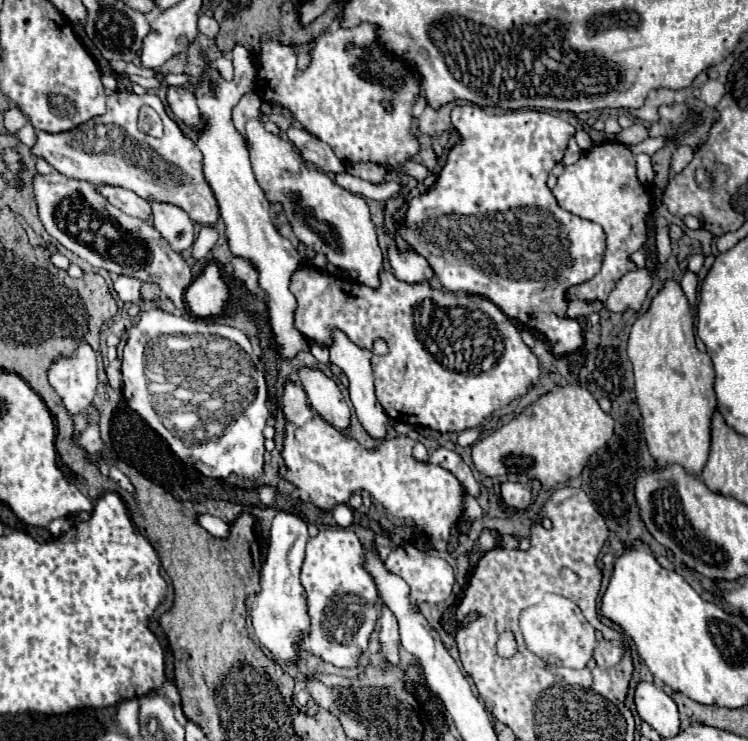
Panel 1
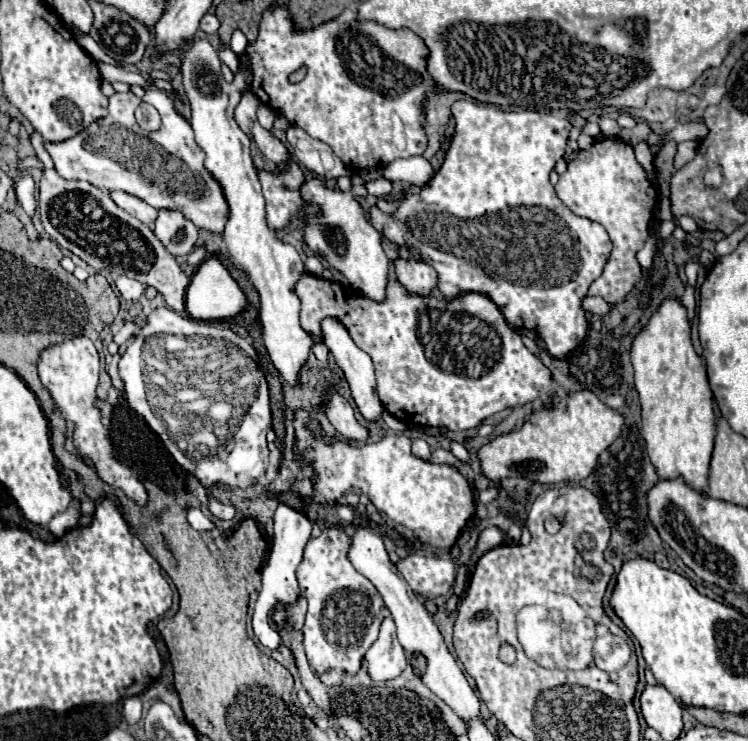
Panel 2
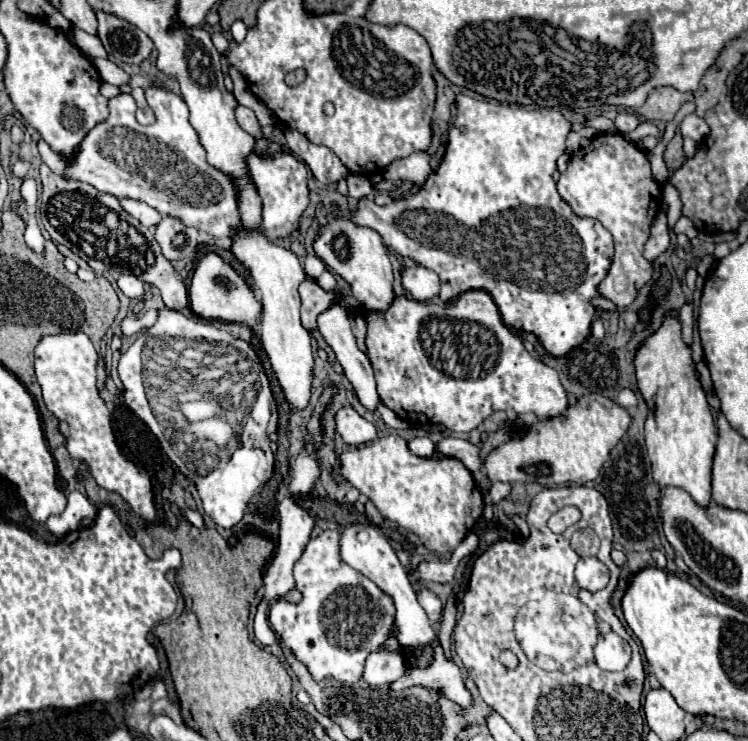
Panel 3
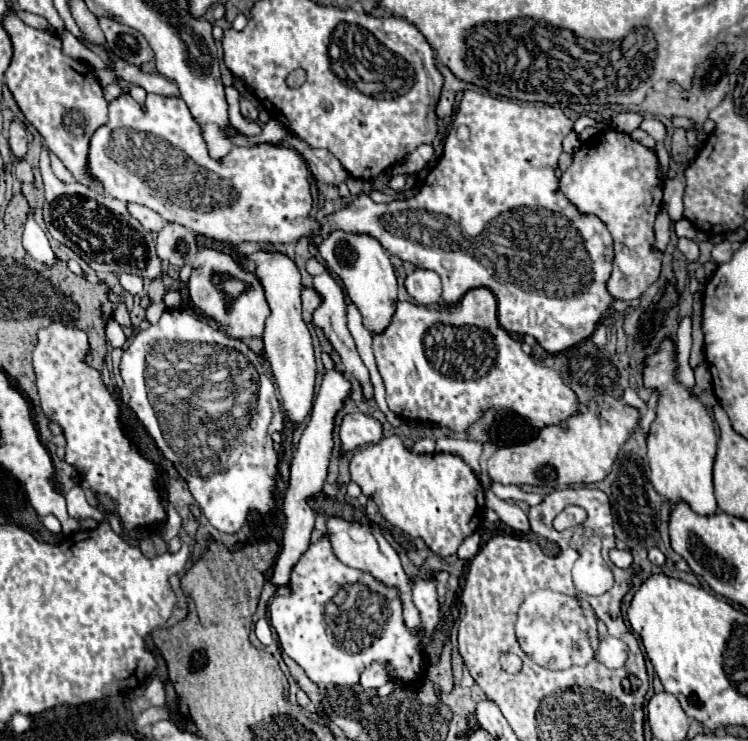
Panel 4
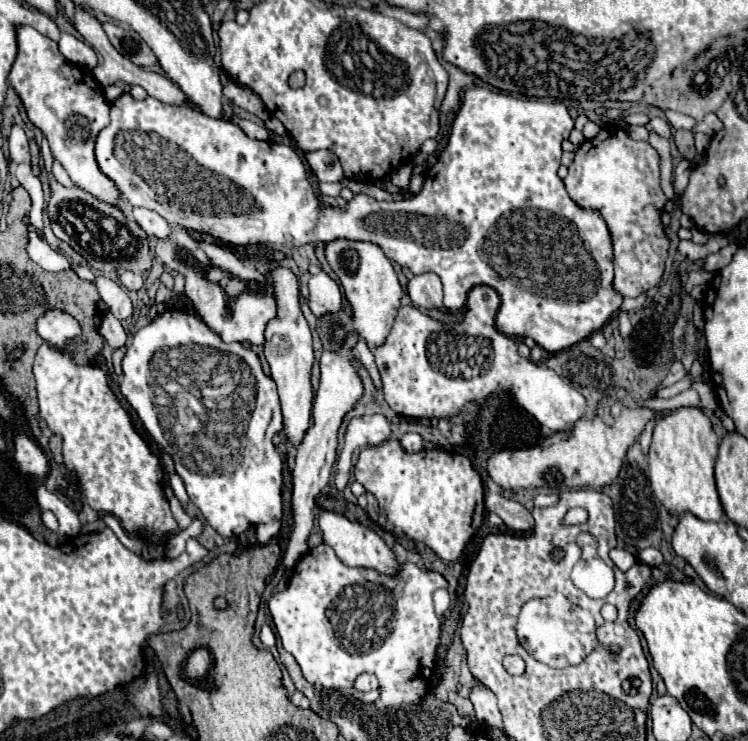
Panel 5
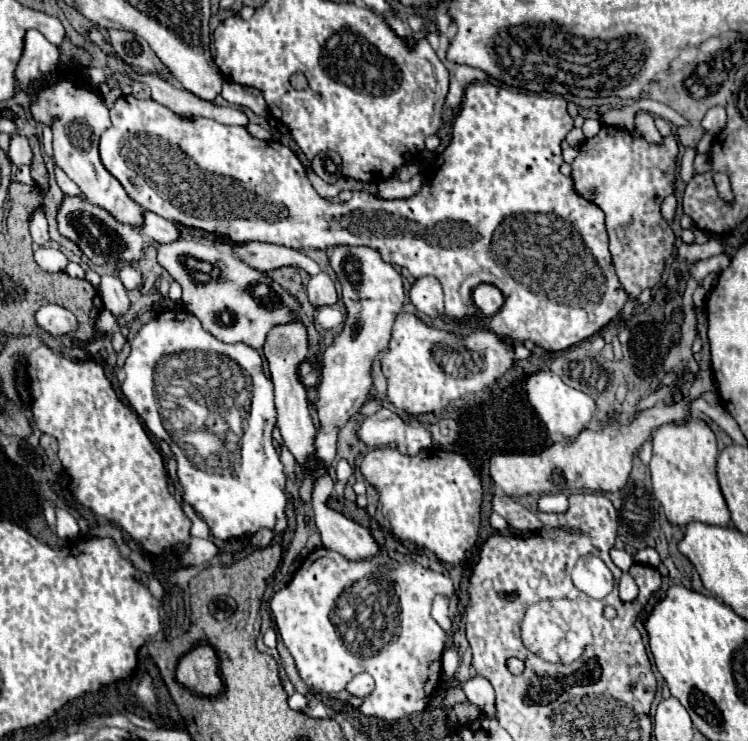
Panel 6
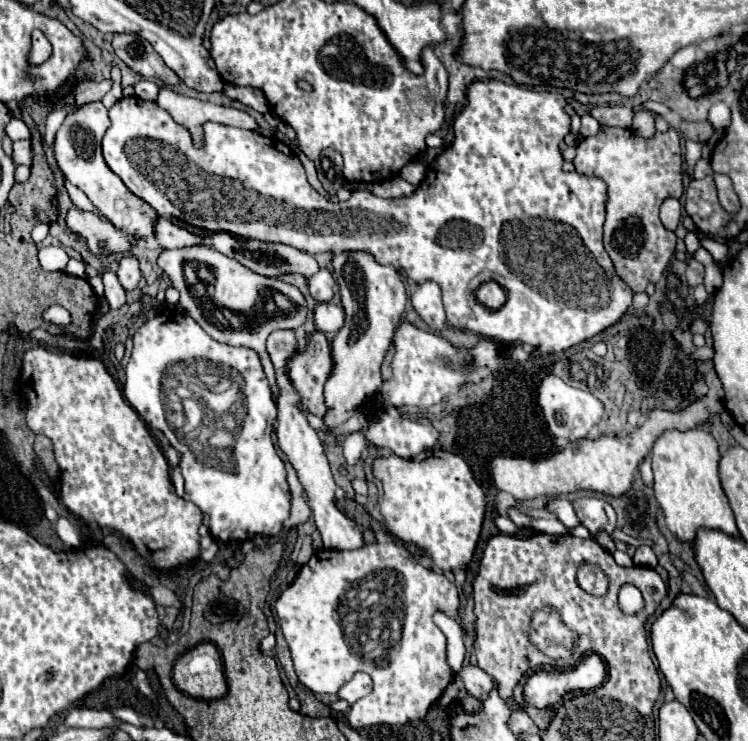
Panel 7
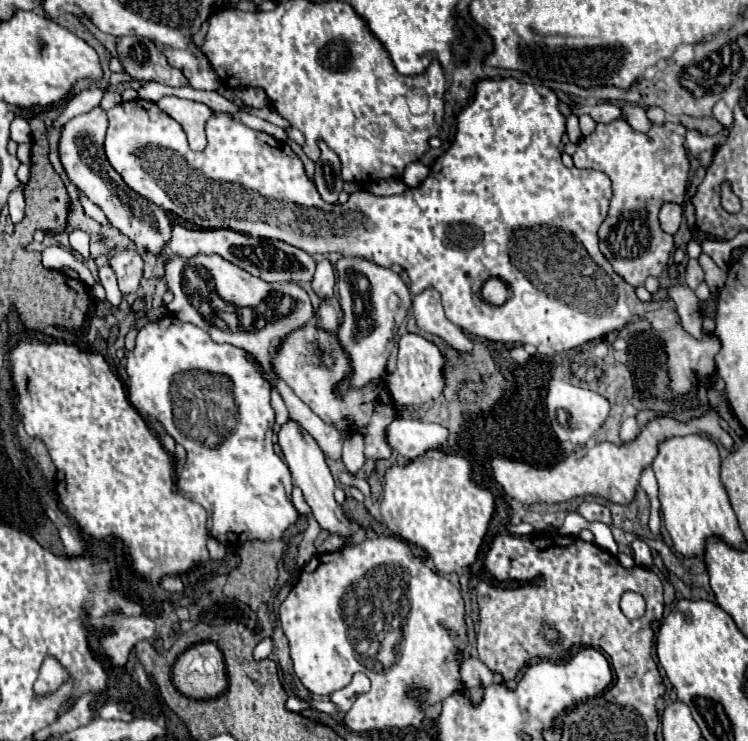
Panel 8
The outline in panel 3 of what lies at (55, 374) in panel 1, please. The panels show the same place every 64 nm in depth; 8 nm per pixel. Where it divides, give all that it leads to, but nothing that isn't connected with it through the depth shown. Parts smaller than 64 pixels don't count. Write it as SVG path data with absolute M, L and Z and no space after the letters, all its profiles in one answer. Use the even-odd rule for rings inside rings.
M84 332L44 336L36 346L34 356L36 356L34 360L36 378L38 384L42 386L42 394L48 410L58 420L70 424L70 436L68 436L70 456L86 462L90 466L92 478L102 488L120 492L120 496L132 506L134 512L138 512L146 520L152 520L156 516L156 508L154 508L150 474L144 468L124 460L118 448L118 442L110 426L110 412L96 390L98 354L90 338Z

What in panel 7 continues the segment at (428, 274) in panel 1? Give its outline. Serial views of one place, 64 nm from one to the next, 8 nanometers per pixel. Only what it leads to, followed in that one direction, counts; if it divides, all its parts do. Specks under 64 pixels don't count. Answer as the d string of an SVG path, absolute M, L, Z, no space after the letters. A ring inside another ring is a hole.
M424 282L416 288L412 294L412 306L414 310L422 316L422 320L432 328L432 330L442 330L446 328L446 314L442 306L442 292L436 282Z

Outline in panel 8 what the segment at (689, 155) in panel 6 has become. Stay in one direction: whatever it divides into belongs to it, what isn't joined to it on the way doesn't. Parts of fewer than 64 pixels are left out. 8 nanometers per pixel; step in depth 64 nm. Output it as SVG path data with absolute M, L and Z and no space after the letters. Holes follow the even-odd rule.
M728 130L716 134L716 136L700 136L698 132L686 132L686 148L692 158L696 158L702 150L714 150L720 144L724 144Z

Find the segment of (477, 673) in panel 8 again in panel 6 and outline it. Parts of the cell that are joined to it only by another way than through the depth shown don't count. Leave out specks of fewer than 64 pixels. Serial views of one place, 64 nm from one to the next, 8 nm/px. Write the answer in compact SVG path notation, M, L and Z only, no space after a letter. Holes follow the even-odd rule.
M474 676L470 678L466 684L462 684L468 700L480 710L482 716L486 716L488 720L494 720L496 718L496 694L494 694L494 688L488 684L488 680L480 678L480 676Z

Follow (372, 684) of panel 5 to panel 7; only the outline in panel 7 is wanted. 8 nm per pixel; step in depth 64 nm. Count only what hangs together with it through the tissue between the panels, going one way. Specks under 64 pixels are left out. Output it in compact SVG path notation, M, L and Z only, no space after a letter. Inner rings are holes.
M356 672L356 676L354 676L348 684L344 684L344 686L340 688L338 698L344 698L346 702L354 704L356 700L364 698L370 690L372 690L372 680L370 680L370 676L364 674L364 672Z

